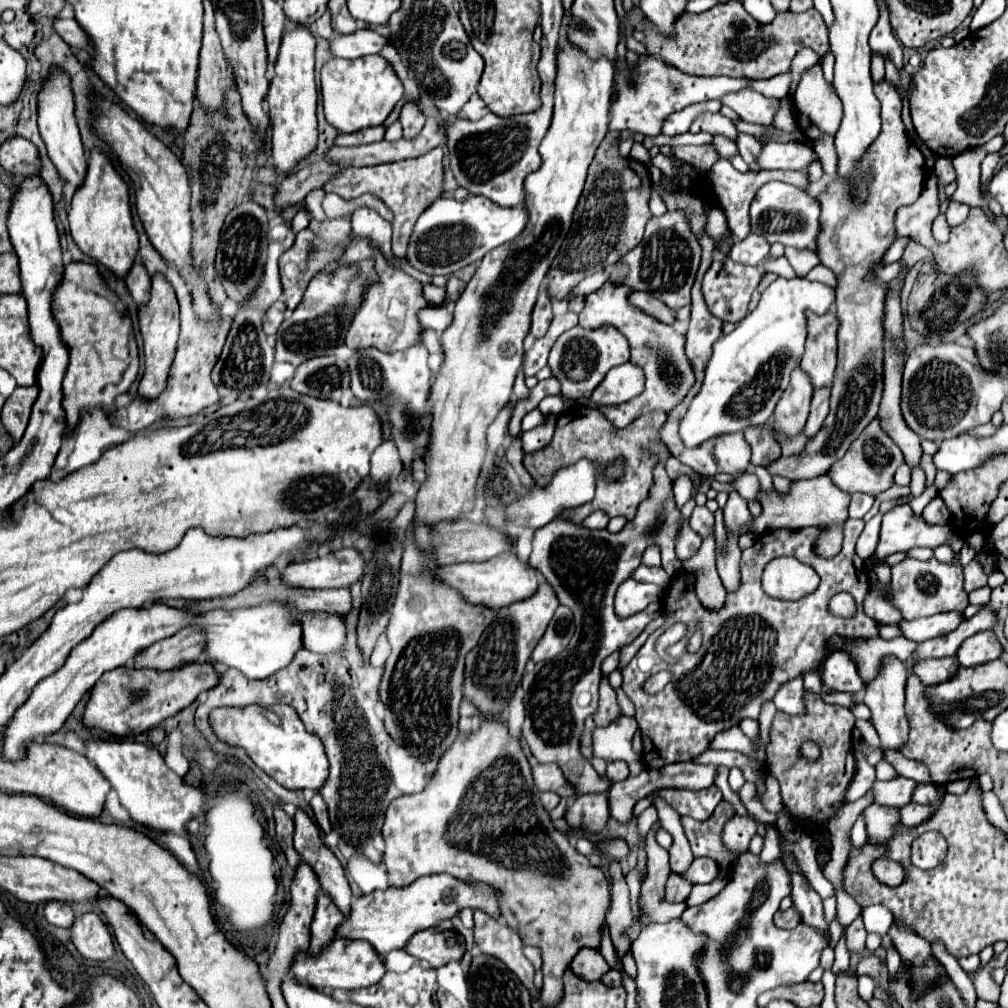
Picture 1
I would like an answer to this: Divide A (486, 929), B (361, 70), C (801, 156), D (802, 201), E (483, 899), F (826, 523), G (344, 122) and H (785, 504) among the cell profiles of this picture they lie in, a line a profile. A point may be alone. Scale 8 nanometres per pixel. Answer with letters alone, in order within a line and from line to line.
A
B G
C
D
E
F H

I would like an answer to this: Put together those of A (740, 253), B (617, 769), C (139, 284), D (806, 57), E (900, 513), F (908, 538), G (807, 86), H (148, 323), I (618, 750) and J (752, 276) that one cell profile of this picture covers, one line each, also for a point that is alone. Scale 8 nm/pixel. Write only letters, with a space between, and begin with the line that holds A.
A
B
C
D
E F
G
H
I
J

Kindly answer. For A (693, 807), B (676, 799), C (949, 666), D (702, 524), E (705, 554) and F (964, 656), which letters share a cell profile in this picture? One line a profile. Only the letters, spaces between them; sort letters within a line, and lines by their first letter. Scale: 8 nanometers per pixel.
A B
C
D
E
F

